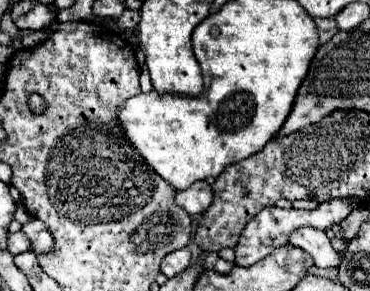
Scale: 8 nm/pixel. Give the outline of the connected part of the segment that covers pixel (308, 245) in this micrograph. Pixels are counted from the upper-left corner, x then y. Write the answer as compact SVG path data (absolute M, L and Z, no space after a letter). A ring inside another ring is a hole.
M302 228L290 236L290 244L308 252L318 268L338 268L342 264L342 254L334 250L330 238L322 230Z

